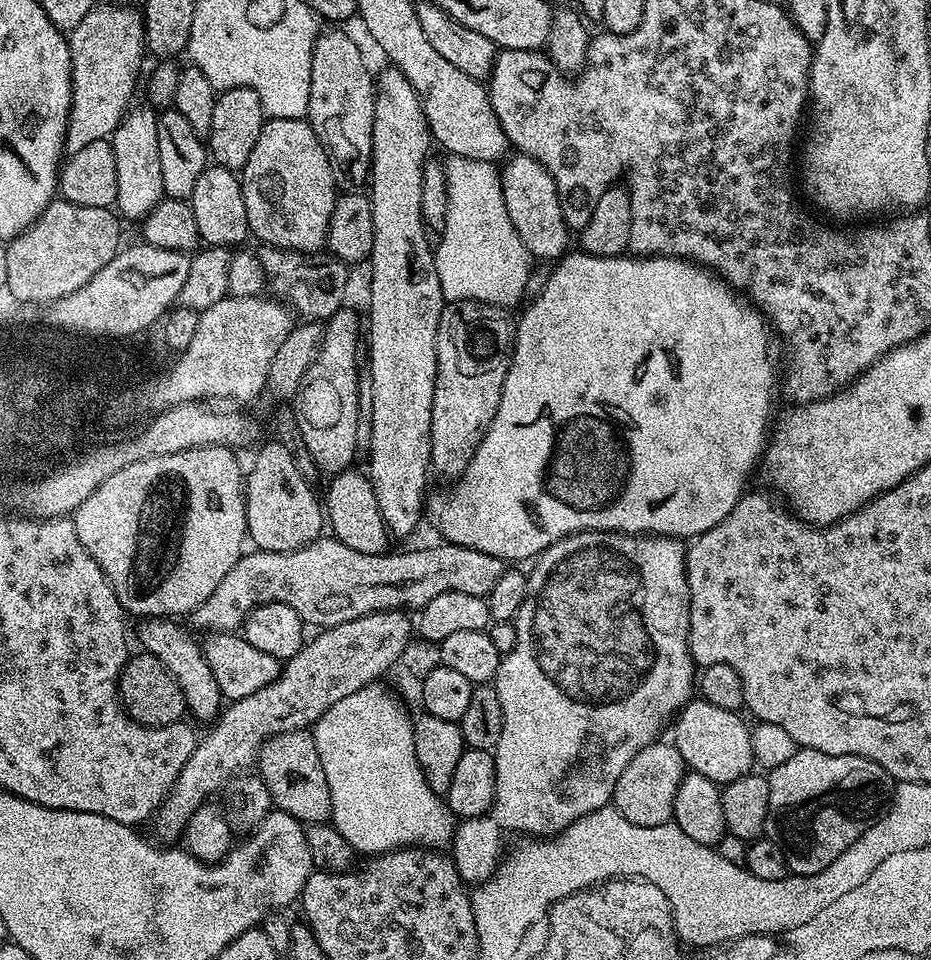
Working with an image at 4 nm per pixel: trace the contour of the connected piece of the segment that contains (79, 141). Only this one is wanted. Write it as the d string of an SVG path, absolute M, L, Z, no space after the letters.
M103 4L88 12L86 18L67 33L72 63L72 101L64 139L64 151L68 154L82 150L82 146L90 142L108 140L124 121L133 103L140 63L146 57L143 15L137 9L135 12L132 8Z

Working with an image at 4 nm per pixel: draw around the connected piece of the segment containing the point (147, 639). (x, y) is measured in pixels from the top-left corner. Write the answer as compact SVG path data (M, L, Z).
M144 618L140 624L140 644L145 653L156 656L168 668L168 672L176 679L185 696L187 711L196 715L200 720L212 722L222 711L222 697L214 672L206 662L201 645L172 618Z

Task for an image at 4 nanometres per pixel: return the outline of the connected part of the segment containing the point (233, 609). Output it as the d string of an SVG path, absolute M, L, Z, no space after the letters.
M324 534L319 540L289 552L245 551L239 562L230 570L230 574L226 574L226 578L218 582L214 594L210 594L210 598L206 598L202 607L191 613L190 621L192 620L193 624L191 627L193 629L205 628L205 633L208 634L236 632L248 615L258 606L270 602L282 602L294 609L304 619L305 625L317 624L315 627L323 630L338 626L342 622L350 622L354 618L369 616L372 612L419 610L426 606L426 602L430 602L430 598L438 598L438 594L447 592L487 597L506 571L505 561L494 558L494 554L482 554L482 550L474 550L457 544L439 543L433 548L416 548L413 552L392 550L379 556L350 550L350 546L346 546L331 535Z

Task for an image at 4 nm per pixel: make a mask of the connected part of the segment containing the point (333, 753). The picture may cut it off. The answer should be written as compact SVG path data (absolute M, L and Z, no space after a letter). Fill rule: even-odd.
M373 682L362 690L334 702L322 718L314 725L318 758L322 758L322 770L330 786L332 803L332 827L350 842L353 853L365 852L365 857L379 856L393 848L411 848L423 846L433 850L444 850L451 845L454 831L454 817L448 805L422 774L418 758L414 754L413 721L408 720L400 700L391 696L379 683Z

